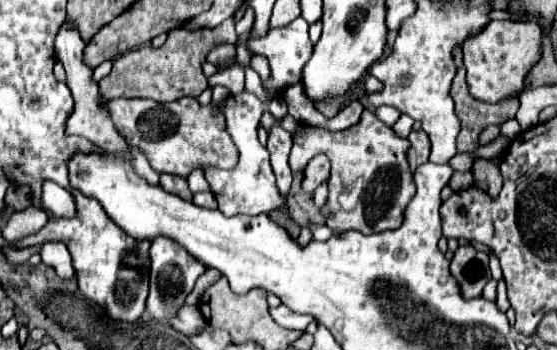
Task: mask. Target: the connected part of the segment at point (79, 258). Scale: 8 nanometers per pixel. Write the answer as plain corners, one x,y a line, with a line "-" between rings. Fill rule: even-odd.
80,193
74,195
78,215
74,219
54,219
50,215
50,221
44,231
40,231
40,235
28,237
24,243
20,243
20,249
42,241
64,241
74,261
80,293
88,301
100,305
110,315
110,319
122,323
136,323
144,313
144,303
148,297
148,275
140,269
134,269
132,265
126,265
124,259
134,251
142,257
142,243
120,231
120,227
112,223
112,219
104,213
102,205
96,199
84,197

